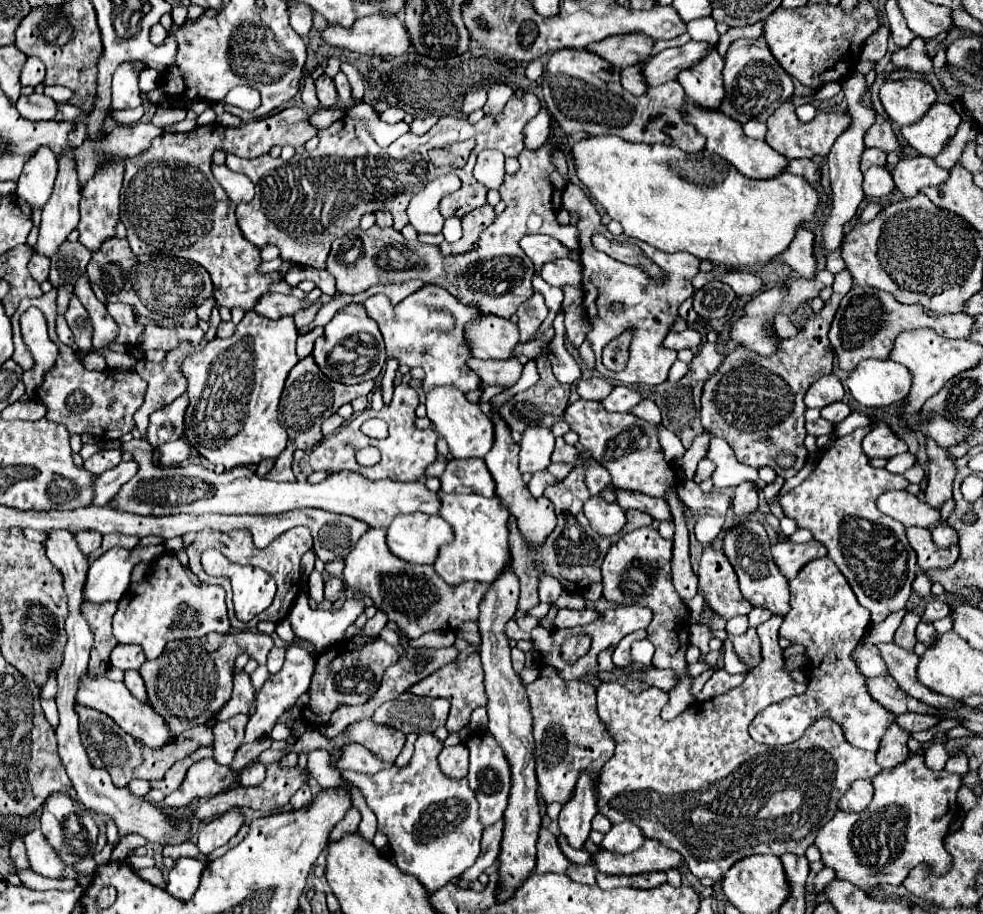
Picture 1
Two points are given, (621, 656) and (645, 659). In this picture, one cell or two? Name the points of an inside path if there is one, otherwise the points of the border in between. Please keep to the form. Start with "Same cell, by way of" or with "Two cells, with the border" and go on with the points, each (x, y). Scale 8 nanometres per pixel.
Two cells, with the border (634, 666), (633, 659), (631, 656), (631, 646), (636, 641), (647, 638)

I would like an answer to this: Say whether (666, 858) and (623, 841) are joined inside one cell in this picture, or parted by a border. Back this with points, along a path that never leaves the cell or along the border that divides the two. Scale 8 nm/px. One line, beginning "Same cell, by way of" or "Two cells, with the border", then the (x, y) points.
Two cells, with the border (601, 850), (606, 850), (607, 852), (614, 852), (617, 854), (630, 854), (636, 851), (636, 849), (639, 849), (647, 838)

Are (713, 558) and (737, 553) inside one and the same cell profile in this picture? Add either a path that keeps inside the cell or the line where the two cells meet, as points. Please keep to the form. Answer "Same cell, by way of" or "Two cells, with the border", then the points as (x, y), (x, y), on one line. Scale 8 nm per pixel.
Two cells, with the border (723, 548), (726, 557), (728, 557), (736, 572), (742, 595), (746, 596), (746, 599), (753, 606)

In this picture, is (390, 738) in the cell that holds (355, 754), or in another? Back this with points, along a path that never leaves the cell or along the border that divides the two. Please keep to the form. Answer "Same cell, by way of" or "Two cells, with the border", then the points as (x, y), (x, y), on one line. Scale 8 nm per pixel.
Two cells, with the border (345, 745), (363, 745), (366, 749), (369, 749), (372, 753), (374, 753), (374, 755), (378, 757), (379, 760), (385, 761), (387, 764), (392, 765)

